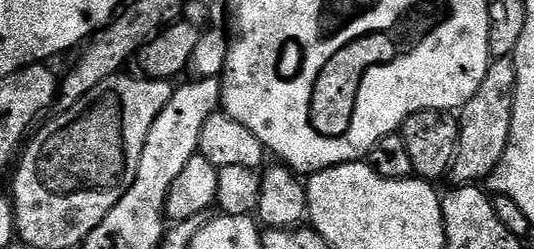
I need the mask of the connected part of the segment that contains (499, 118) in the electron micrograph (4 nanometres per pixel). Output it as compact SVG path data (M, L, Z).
M494 59L483 78L483 86L479 86L479 90L475 90L475 94L465 103L465 107L460 109L461 133L451 169L451 180L454 185L473 186L478 182L488 181L495 166L499 166L503 150L507 150L509 145L516 85L517 75L512 59Z

